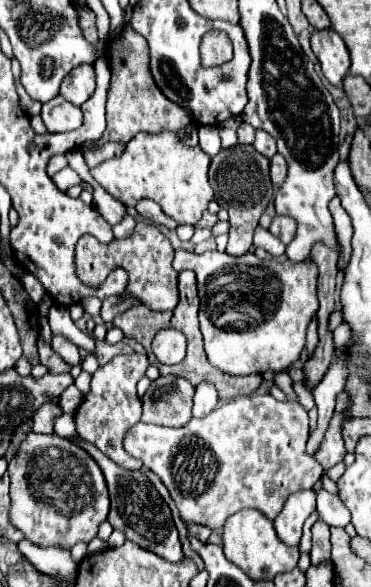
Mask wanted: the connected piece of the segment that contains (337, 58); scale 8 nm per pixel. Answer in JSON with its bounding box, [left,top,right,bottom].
[311,28,351,86]

